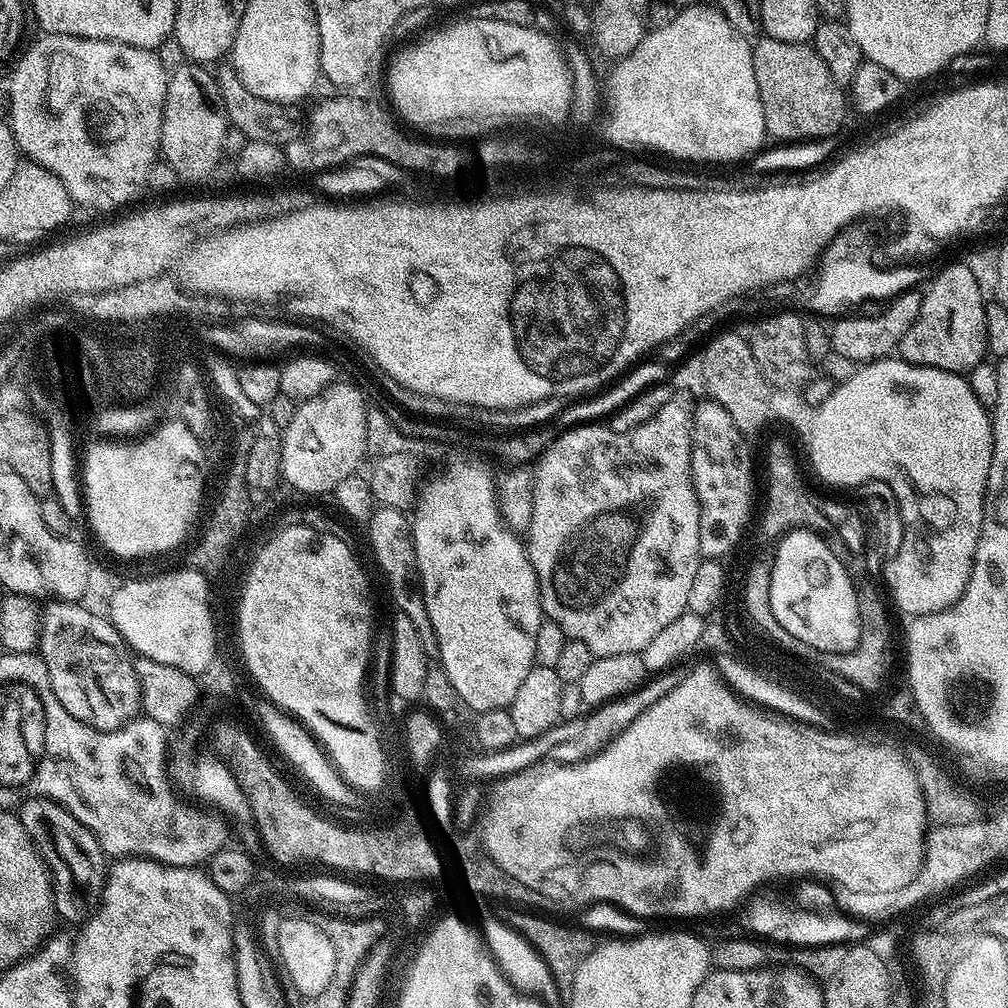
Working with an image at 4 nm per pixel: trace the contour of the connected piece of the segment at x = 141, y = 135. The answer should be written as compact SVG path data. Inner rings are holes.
M53 32L40 34L40 37L28 49L26 48L19 53L19 56L21 55L20 61L18 61L18 56L15 63L11 65L11 67L13 66L12 77L8 80L8 116L6 116L6 120L12 125L17 149L31 163L40 164L46 170L54 173L66 186L66 190L72 195L72 199L77 205L85 204L88 208L116 208L119 204L134 199L136 191L145 187L150 166L156 163L160 150L162 114L164 113L164 99L166 98L166 86L170 72L163 68L155 51L151 48L139 48L113 40L63 36Z

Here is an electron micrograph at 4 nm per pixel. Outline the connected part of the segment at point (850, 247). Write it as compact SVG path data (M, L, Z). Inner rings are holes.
M857 223L850 225L850 231L846 232L843 229L840 230L840 233L831 240L830 243L824 248L822 255L819 257L818 260L818 267L815 269L816 272L816 281L813 282L812 285L808 288L808 293L804 296L804 304L803 306L809 313L812 314L821 314L820 312L840 312L843 313L845 310L843 308L848 308L851 304L860 304L863 300L884 300L887 301L889 298L895 298L900 295L901 292L907 292L909 290L915 289L917 287L916 283L920 280L920 272L916 268L902 268L903 266L893 266L888 273L880 273L880 272L873 272L871 268L871 264L868 262L868 248L869 248L869 235L867 229L862 229L858 227Z

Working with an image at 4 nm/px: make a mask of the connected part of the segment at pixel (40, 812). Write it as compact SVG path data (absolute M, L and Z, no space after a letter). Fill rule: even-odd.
M36 794L33 800L19 805L18 815L22 826L28 831L28 837L32 839L40 855L50 865L54 899L59 905L59 915L61 917L72 916L75 912L82 911L87 906L88 900L95 901L103 889L106 875L106 863L104 864L106 853L100 847L100 843L96 841L96 835L86 826L82 826L82 822L78 822L78 818L74 818L74 814L70 814L70 810L66 810L64 805L52 799L51 796Z

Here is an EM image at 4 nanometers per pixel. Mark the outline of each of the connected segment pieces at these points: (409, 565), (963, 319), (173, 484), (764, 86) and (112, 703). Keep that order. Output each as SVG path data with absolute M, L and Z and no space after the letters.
M388 505L377 507L371 518L366 522L368 528L368 538L372 548L372 554L381 570L386 575L388 584L387 593L391 600L391 605L401 615L408 616L414 626L418 628L421 638L425 643L433 643L435 636L429 625L428 611L425 608L423 595L419 587L415 584L417 573L415 571L416 551L413 548L409 517L399 508L392 508Z
M964 262L944 268L922 292L922 310L914 318L914 326L906 330L898 355L907 364L937 368L957 374L968 374L988 352L986 338L985 296L975 282L974 274Z
M157 423L156 436L152 440L144 440L144 444L138 443L135 439L131 442L113 442L111 439L101 439L101 444L92 444L88 448L88 453L84 456L84 482L82 481L82 495L86 501L86 520L92 523L92 528L96 531L95 539L100 544L108 540L111 548L116 548L116 552L152 552L152 548L168 548L168 544L176 544L180 540L180 532L192 520L192 508L196 508L196 496L200 496L200 448L196 448L196 443L200 441L195 436L188 436L180 424Z
M764 36L752 44L752 61L768 127L767 135L771 139L773 136L773 141L818 140L844 128L845 89L835 80L811 43L778 42Z
M53 599L45 604L48 605L45 608L43 605L40 612L38 655L48 671L54 698L62 702L62 710L78 718L78 722L86 722L86 726L100 732L109 732L135 720L142 712L140 682L135 674L133 657L111 619L107 615L99 616L98 613L83 608L85 605L80 602Z

